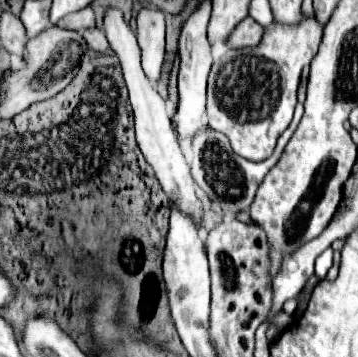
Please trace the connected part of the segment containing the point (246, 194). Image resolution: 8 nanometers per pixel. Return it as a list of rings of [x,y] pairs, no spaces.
[[[298,102],[291,124],[277,140],[277,148],[275,148],[273,156],[263,162],[249,162],[241,156],[235,156],[235,152],[229,146],[229,140],[221,132],[205,130],[205,132],[197,134],[193,140],[193,164],[191,164],[193,180],[205,190],[205,194],[211,198],[211,202],[221,206],[223,212],[231,212],[231,214],[243,212],[245,208],[251,206],[255,192],[259,188],[259,182],[263,182],[263,176],[267,176],[267,172],[275,166],[275,162],[279,162],[279,158],[281,158],[287,142],[293,136],[293,132],[297,129],[303,114],[304,106]]]

